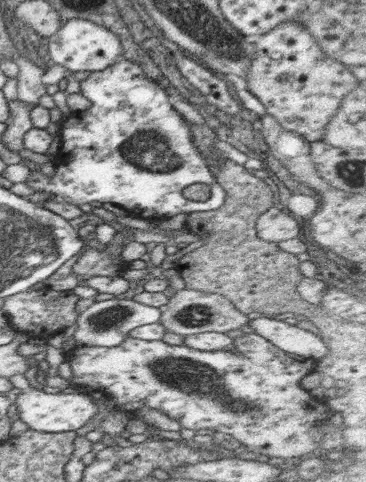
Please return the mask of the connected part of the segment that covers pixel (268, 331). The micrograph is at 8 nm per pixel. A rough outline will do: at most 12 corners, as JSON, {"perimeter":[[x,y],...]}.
{"perimeter":[[267,317],[249,321],[254,334],[282,351],[328,355],[320,336]]}

